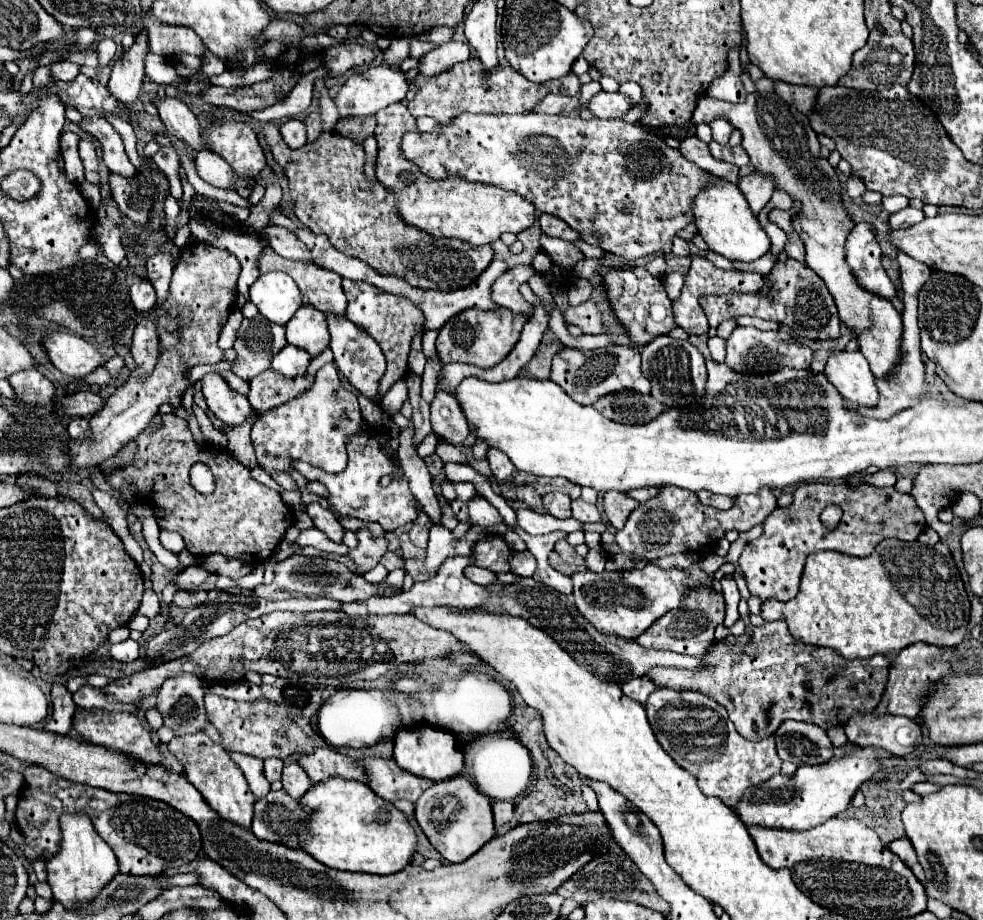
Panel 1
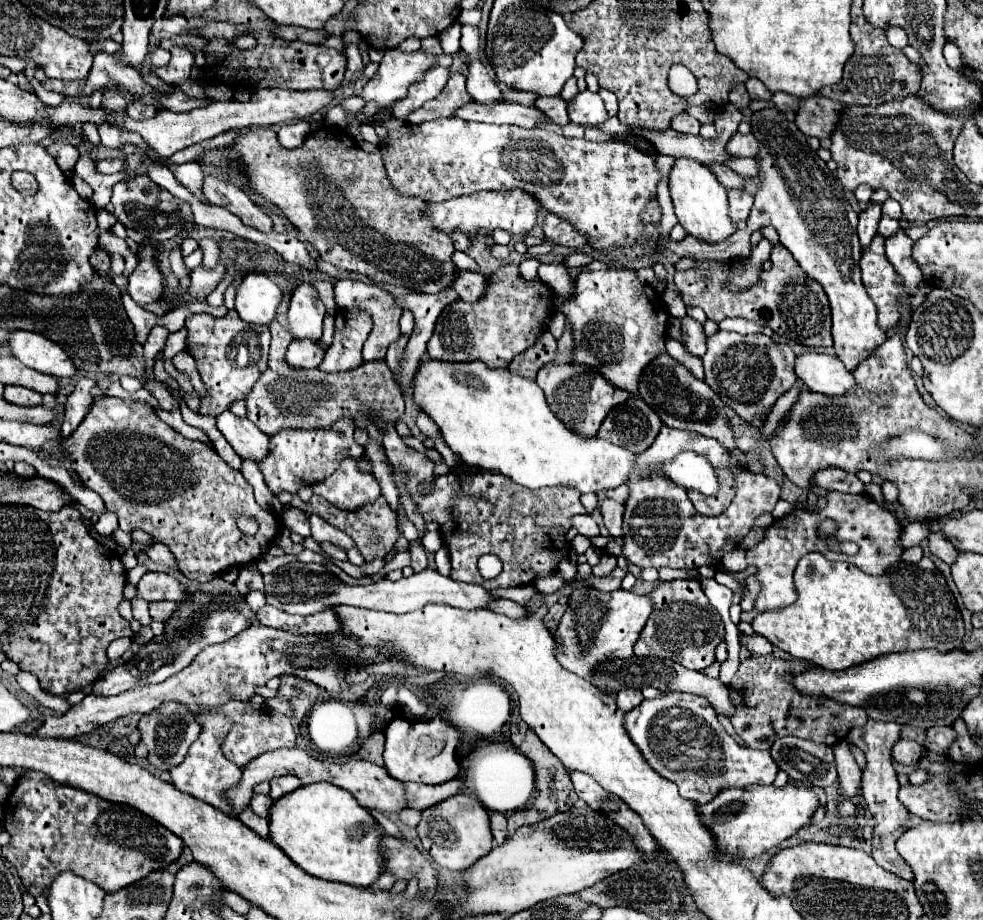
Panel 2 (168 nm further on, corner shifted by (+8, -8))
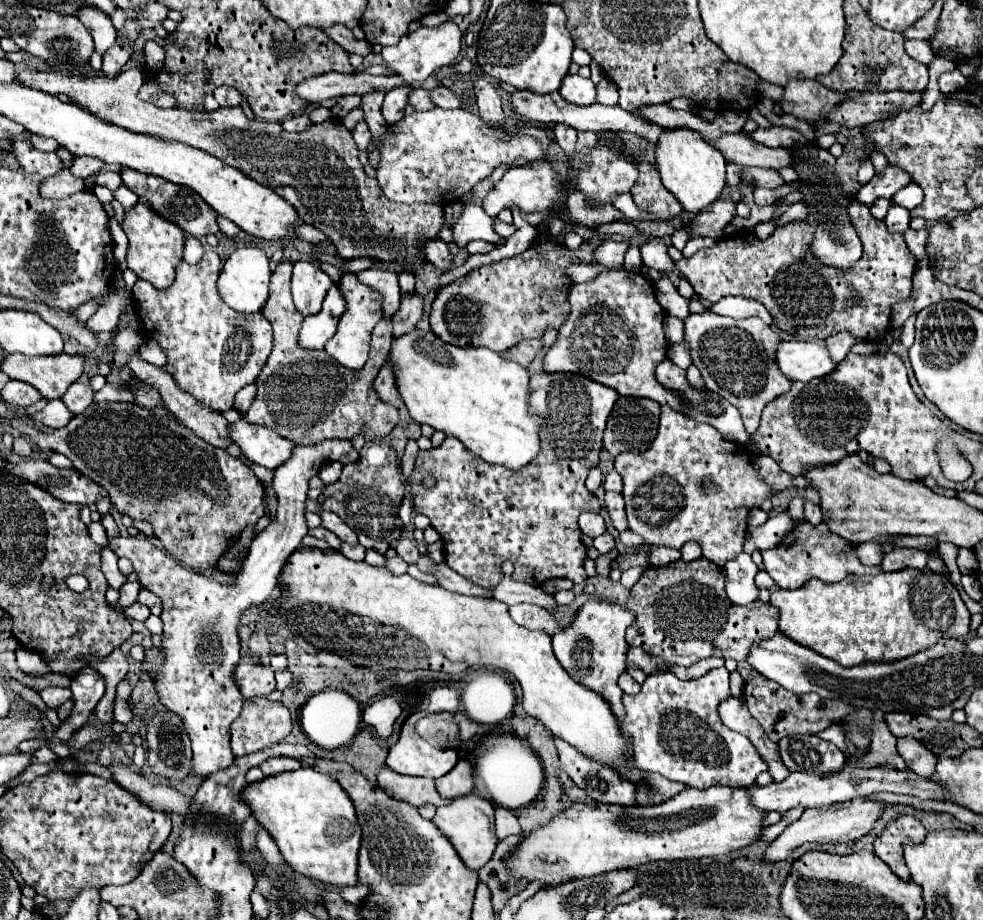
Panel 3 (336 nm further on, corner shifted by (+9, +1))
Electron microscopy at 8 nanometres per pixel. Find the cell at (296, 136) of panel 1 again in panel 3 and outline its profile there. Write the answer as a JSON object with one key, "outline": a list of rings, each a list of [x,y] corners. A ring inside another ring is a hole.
{"outline":[[[306,113],[304,115],[296,115],[296,117],[288,117],[288,119],[282,121],[282,127],[286,131],[306,131],[310,125],[312,123],[310,123],[310,119],[308,119]]]}

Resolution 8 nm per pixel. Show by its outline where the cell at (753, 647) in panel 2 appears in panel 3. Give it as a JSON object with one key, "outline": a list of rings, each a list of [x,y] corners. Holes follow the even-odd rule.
{"outline":[[[702,557],[690,563],[678,559],[664,567],[648,567],[626,601],[628,611],[636,615],[636,621],[626,631],[628,645],[642,647],[668,667],[690,667],[706,657],[744,661],[756,639],[772,637],[778,631],[778,609],[762,601],[744,607],[734,605],[724,585],[724,569]]]}

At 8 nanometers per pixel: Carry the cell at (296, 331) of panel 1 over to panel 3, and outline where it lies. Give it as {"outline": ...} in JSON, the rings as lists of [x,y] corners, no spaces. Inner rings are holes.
{"outline":[[[296,261],[292,273],[292,297],[302,315],[314,315],[322,309],[322,301],[332,287],[332,279],[312,261]]]}

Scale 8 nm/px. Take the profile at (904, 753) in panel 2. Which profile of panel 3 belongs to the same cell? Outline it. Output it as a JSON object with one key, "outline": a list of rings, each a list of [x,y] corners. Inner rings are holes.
{"outline":[[[898,739],[898,753],[920,777],[932,777],[932,771],[936,771],[936,755],[926,751],[926,747],[922,747],[916,739]]]}

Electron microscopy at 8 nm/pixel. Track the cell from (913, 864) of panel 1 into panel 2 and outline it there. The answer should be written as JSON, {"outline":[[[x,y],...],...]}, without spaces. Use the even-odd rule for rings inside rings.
{"outline":[[[869,718],[865,726],[853,728],[853,730],[849,732],[849,740],[851,740],[855,746],[859,746],[859,748],[865,752],[865,758],[867,758],[867,768],[865,768],[863,778],[861,778],[861,790],[863,790],[863,798],[865,798],[865,802],[867,802],[867,808],[869,808],[869,812],[871,812],[873,818],[875,818],[873,852],[871,852],[871,856],[873,856],[873,860],[875,860],[881,868],[885,868],[885,870],[889,870],[889,872],[893,872],[893,874],[897,874],[897,876],[901,876],[901,878],[905,878],[905,880],[913,880],[911,868],[905,864],[905,860],[901,860],[901,856],[899,856],[899,852],[897,852],[897,848],[895,848],[897,838],[899,838],[899,836],[907,830],[907,826],[909,826],[909,824],[907,824],[909,812],[907,812],[907,810],[901,806],[901,802],[897,800],[899,782],[897,782],[895,770],[893,770],[893,766],[891,766],[891,752],[889,752],[891,746],[893,746],[893,742],[897,742],[899,732],[901,732],[901,724],[895,724],[895,722],[879,722],[879,720]]]}

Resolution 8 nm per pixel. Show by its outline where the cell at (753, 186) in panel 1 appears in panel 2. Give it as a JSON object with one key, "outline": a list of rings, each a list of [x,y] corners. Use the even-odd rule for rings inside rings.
{"outline":[[[735,188],[729,190],[729,216],[731,220],[739,222],[749,216],[753,208],[753,196],[745,188]]]}

